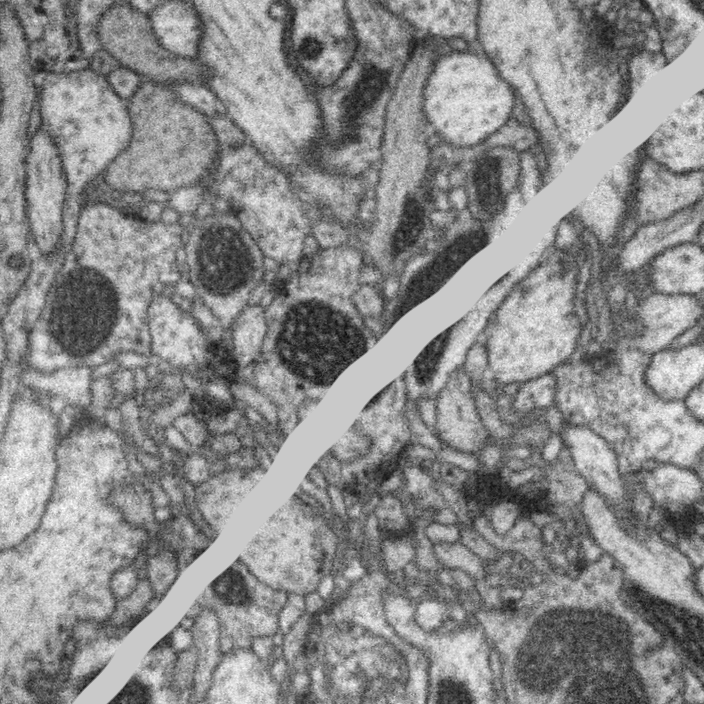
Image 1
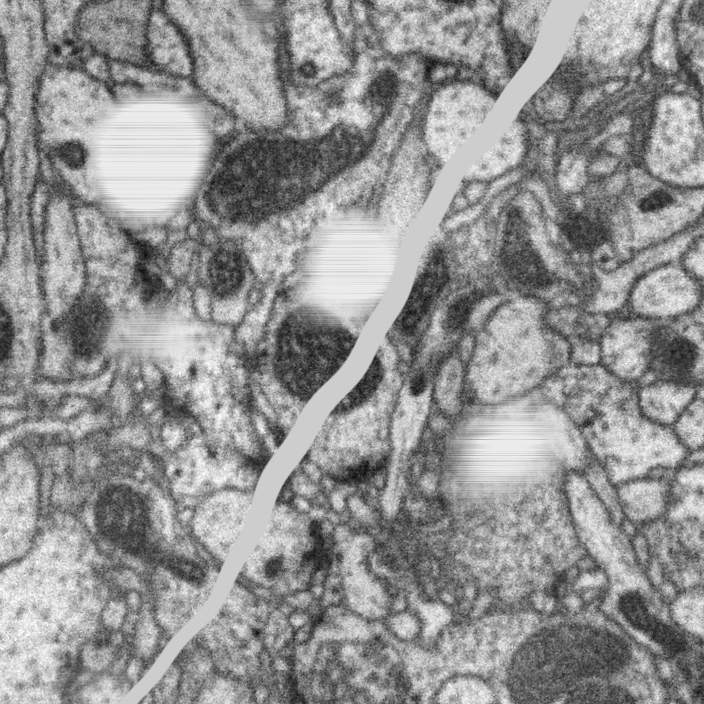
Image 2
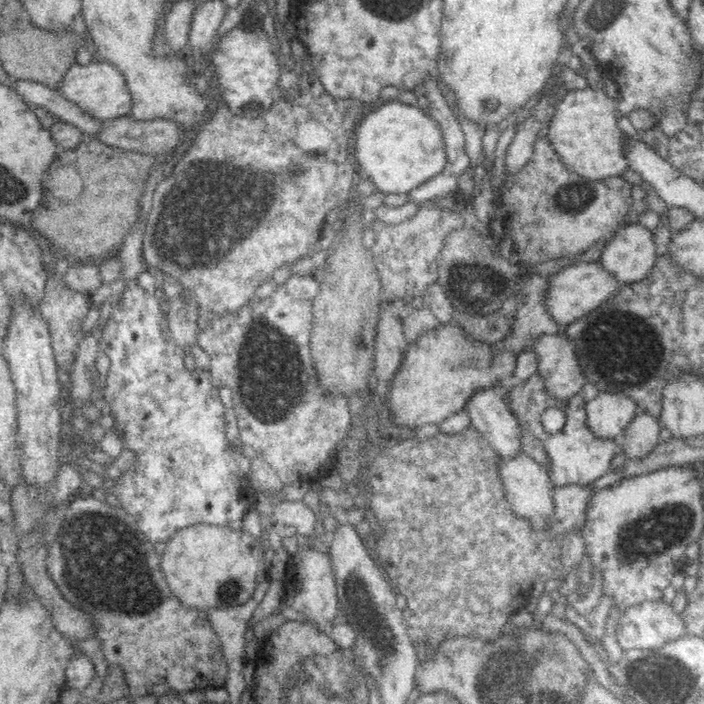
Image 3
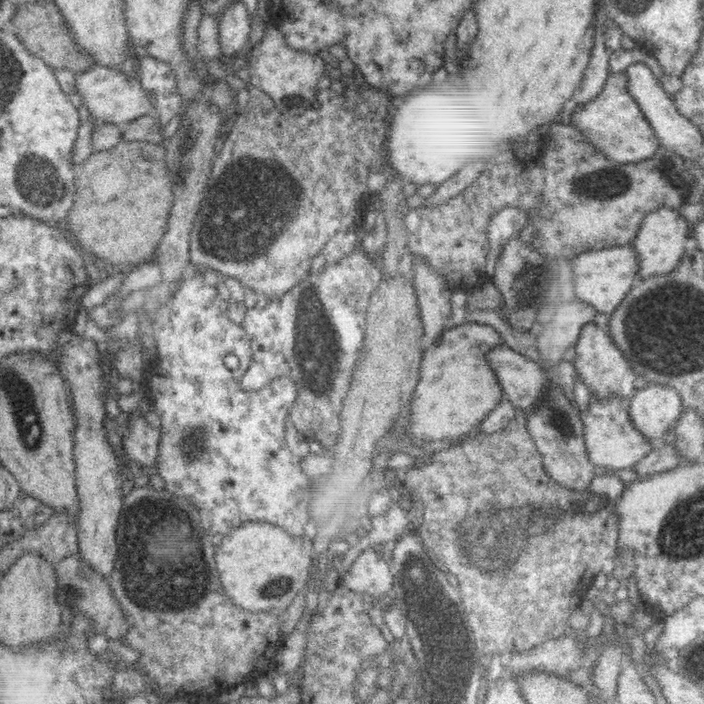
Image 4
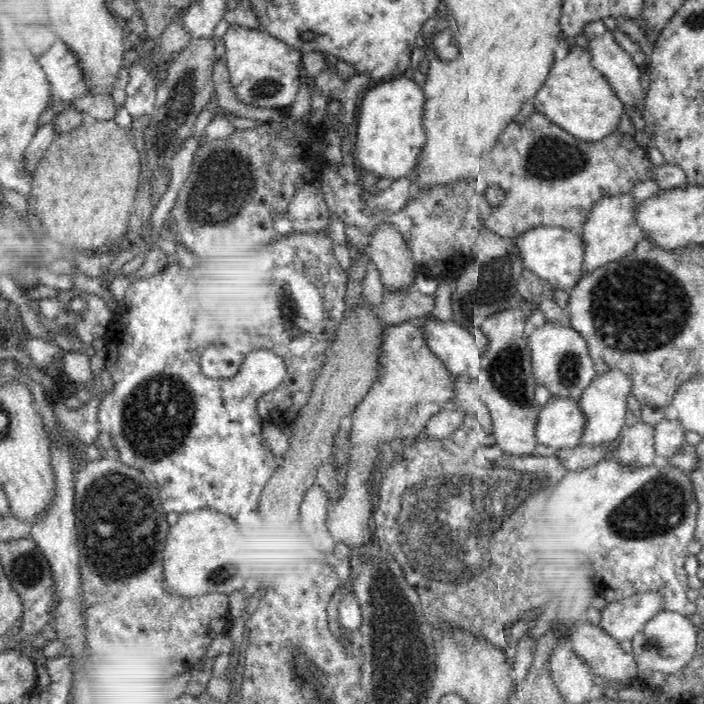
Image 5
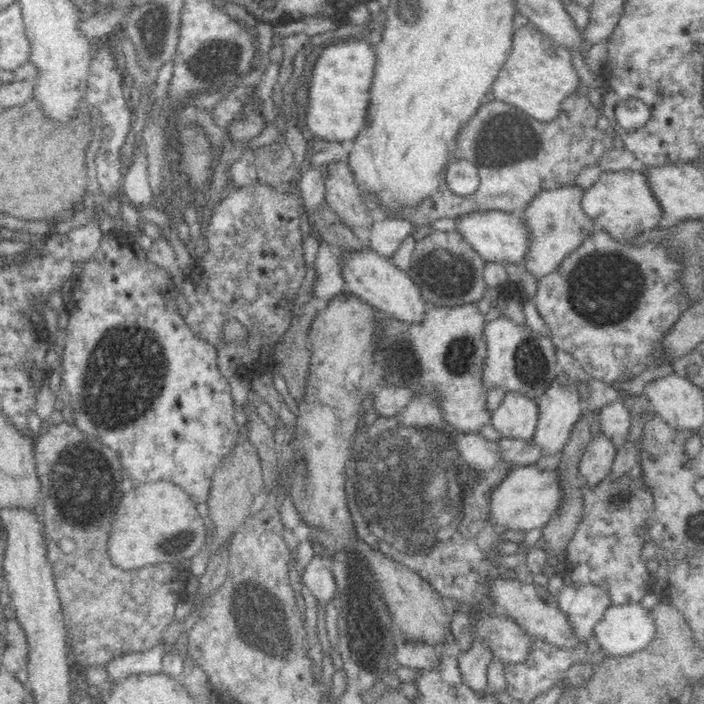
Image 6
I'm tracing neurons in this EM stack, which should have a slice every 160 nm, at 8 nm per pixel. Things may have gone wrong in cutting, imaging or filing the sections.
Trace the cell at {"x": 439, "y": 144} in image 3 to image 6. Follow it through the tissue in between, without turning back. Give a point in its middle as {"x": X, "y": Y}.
{"x": 337, "y": 98}

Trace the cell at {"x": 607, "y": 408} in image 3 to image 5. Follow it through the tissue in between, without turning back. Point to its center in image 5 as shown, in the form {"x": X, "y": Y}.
{"x": 603, "y": 402}

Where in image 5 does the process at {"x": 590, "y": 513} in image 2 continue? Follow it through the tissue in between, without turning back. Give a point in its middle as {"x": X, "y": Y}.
{"x": 502, "y": 378}

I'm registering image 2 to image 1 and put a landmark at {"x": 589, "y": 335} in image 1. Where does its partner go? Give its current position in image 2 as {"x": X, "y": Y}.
{"x": 595, "y": 350}

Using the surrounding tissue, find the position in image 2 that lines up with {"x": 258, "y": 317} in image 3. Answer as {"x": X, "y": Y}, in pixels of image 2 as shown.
{"x": 291, "y": 288}

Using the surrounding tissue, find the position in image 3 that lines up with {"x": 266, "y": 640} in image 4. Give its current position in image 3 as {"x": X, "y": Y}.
{"x": 201, "y": 648}

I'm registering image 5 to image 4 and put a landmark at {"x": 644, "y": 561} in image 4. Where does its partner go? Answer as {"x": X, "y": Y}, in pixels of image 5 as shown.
{"x": 603, "y": 540}

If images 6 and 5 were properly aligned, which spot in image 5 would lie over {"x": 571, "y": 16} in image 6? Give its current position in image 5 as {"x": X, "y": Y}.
{"x": 600, "y": 32}

